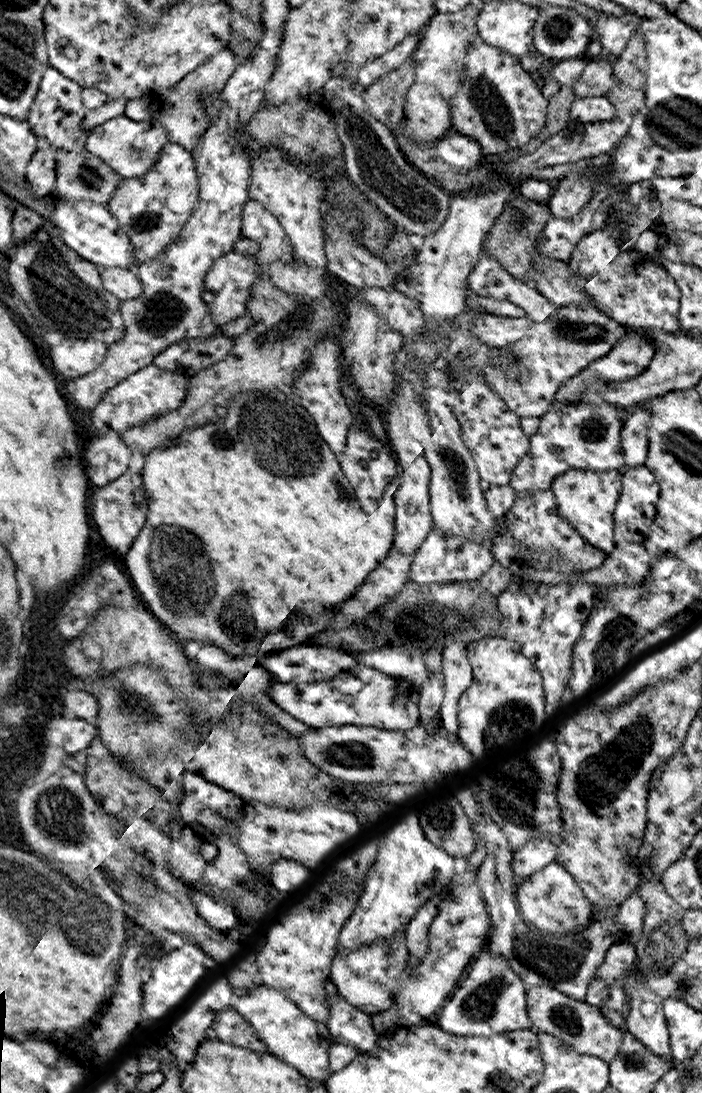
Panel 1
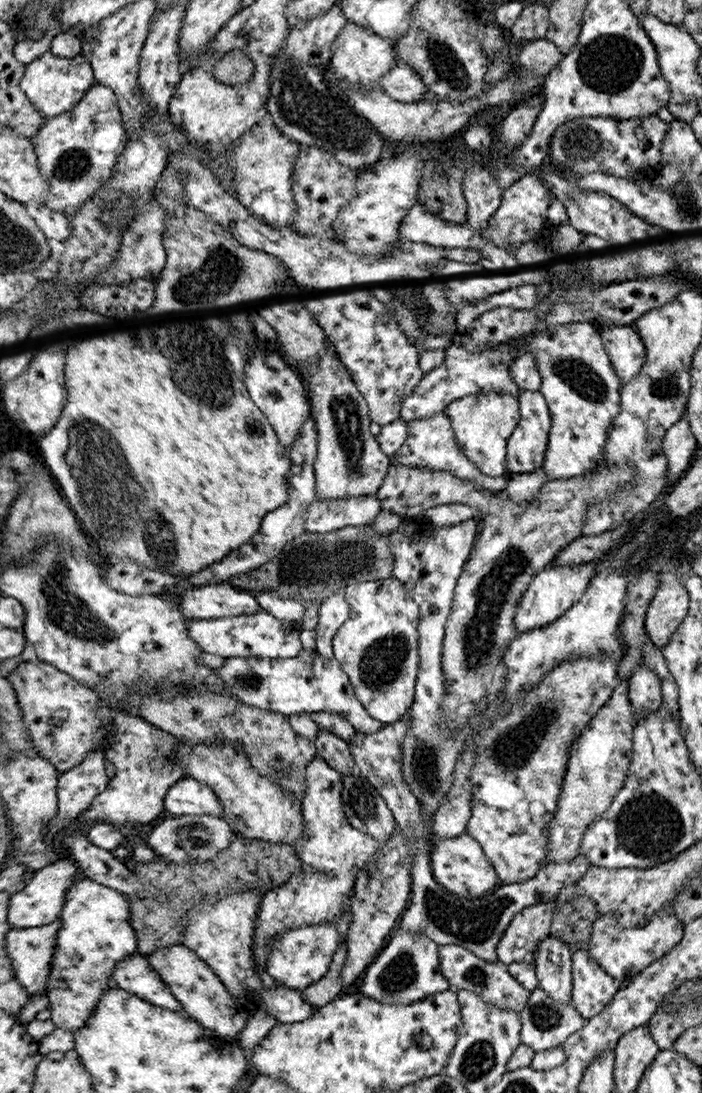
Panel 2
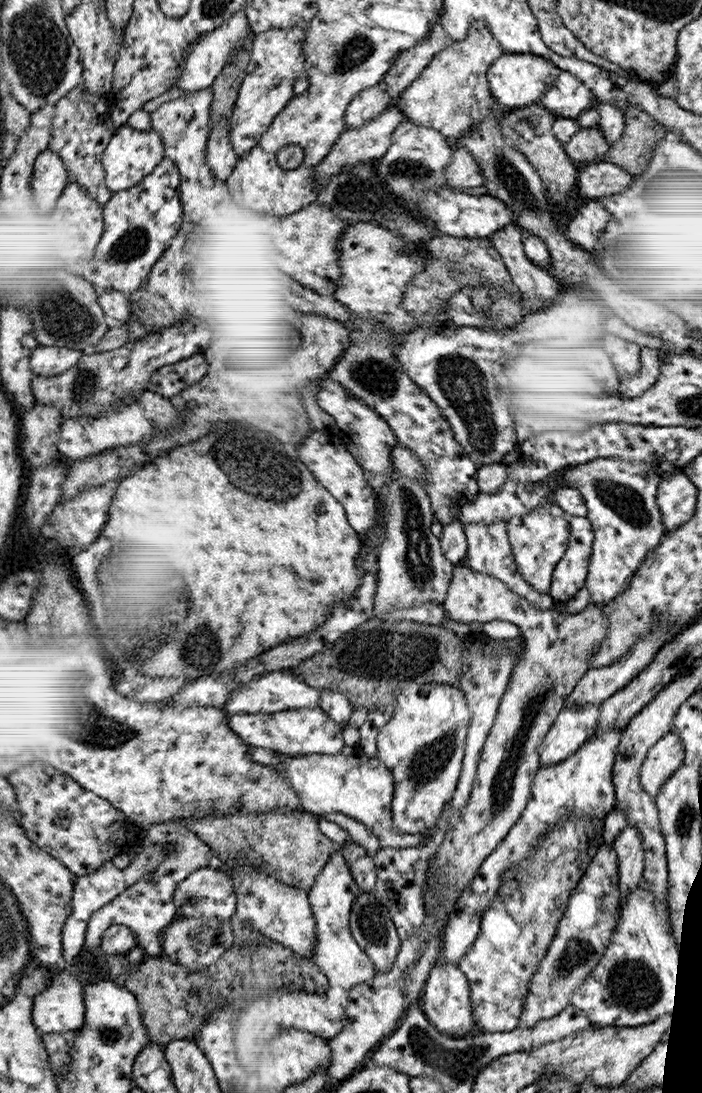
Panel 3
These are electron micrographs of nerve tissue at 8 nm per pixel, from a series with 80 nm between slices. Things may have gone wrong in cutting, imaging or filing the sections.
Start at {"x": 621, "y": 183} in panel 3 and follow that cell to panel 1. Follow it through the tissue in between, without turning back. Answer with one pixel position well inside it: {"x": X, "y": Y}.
{"x": 584, "y": 109}

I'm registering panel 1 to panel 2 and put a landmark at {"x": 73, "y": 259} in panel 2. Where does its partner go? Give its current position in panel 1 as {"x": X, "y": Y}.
{"x": 146, "y": 321}

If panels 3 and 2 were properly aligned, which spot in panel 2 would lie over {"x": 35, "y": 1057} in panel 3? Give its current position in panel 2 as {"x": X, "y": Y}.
{"x": 3, "y": 955}

